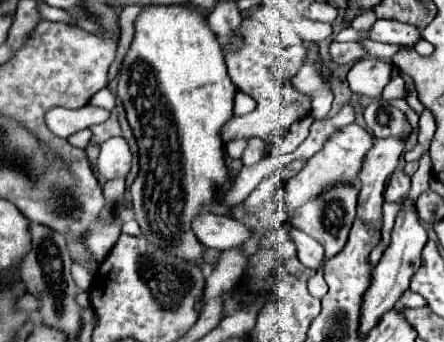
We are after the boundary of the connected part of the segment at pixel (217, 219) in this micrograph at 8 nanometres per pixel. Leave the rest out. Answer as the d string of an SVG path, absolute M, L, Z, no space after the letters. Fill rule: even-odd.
M201 214L193 222L195 236L207 248L227 252L231 248L241 248L249 238L251 230L241 220L217 214Z

